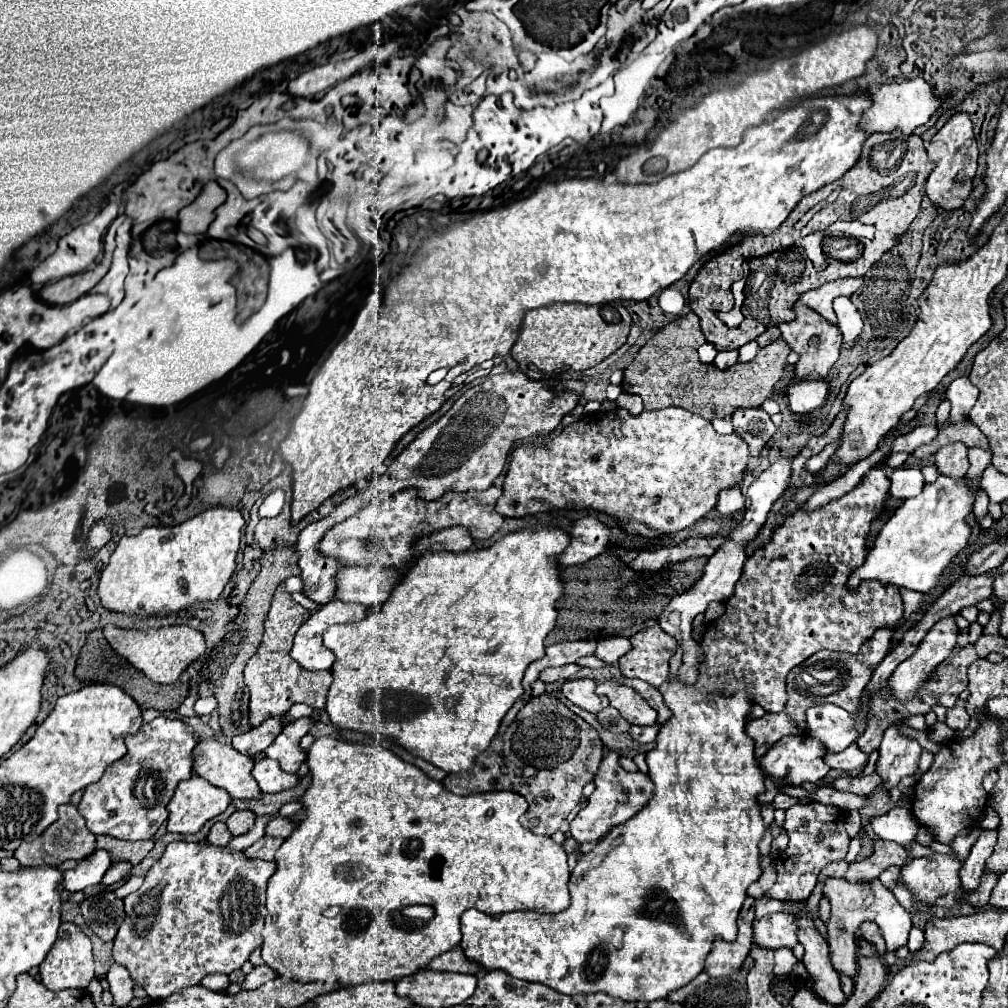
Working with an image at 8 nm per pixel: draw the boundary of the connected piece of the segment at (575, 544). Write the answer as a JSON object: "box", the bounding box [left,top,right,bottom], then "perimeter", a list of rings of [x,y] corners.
{"box":[558,515,612,565],"perimeter":[[[586,515],[574,523],[574,529],[570,531],[572,543],[566,547],[566,551],[558,557],[560,565],[576,565],[586,563],[588,559],[604,553],[610,545],[610,533],[612,529],[604,525],[594,515]]]}

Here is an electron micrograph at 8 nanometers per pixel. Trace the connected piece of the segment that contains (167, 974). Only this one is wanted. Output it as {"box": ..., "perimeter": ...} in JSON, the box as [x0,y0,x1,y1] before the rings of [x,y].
{"box":[114,841,276,999],"perimeter":[[[174,841],[166,847],[166,851],[162,853],[162,857],[150,867],[144,885],[130,893],[124,901],[128,901],[126,905],[126,919],[118,929],[118,935],[114,939],[114,961],[124,965],[130,973],[130,977],[140,983],[148,997],[152,999],[164,999],[168,995],[172,995],[174,991],[180,991],[182,987],[190,987],[190,985],[198,985],[208,973],[232,973],[236,969],[240,969],[250,953],[262,945],[262,929],[264,929],[264,917],[268,915],[266,911],[266,883],[268,879],[274,875],[276,871],[276,861],[262,861],[262,859],[250,859],[246,857],[244,851],[232,851],[230,847],[218,847],[218,845],[210,845],[210,843],[186,843],[186,841]]]}

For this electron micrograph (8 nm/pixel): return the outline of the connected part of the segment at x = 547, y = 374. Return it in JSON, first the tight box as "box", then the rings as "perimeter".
{"box":[510,303,632,381],"perimeter":[[[554,303],[554,305],[532,309],[526,313],[510,355],[518,361],[520,371],[526,377],[534,381],[554,381],[566,371],[582,371],[582,369],[594,367],[602,359],[612,355],[616,349],[620,349],[626,343],[630,325],[632,325],[632,317],[622,307],[622,303],[606,303],[598,307],[586,307],[580,303]]]}

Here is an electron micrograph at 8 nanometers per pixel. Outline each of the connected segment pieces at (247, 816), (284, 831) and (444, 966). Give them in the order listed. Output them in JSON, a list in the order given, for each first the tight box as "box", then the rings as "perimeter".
[{"box":[226,811,256,835],"perimeter":[[[234,811],[228,817],[226,825],[228,825],[232,835],[244,835],[244,833],[248,833],[254,827],[254,821],[256,821],[254,813],[250,813],[250,811]]]},{"box":[266,817,298,839],"perimeter":[[[276,817],[274,821],[268,823],[266,833],[268,833],[268,835],[274,835],[274,837],[286,839],[286,837],[292,835],[292,831],[294,831],[296,827],[298,827],[298,823],[294,823],[292,819],[288,819],[288,817]]]},{"box":[426,945,484,975],"perimeter":[[[460,945],[442,953],[434,961],[430,961],[430,965],[426,965],[426,967],[434,969],[434,971],[454,971],[454,973],[474,973],[474,975],[482,975],[482,971],[484,971],[480,967],[480,963],[474,963],[474,961],[466,959]]]}]

